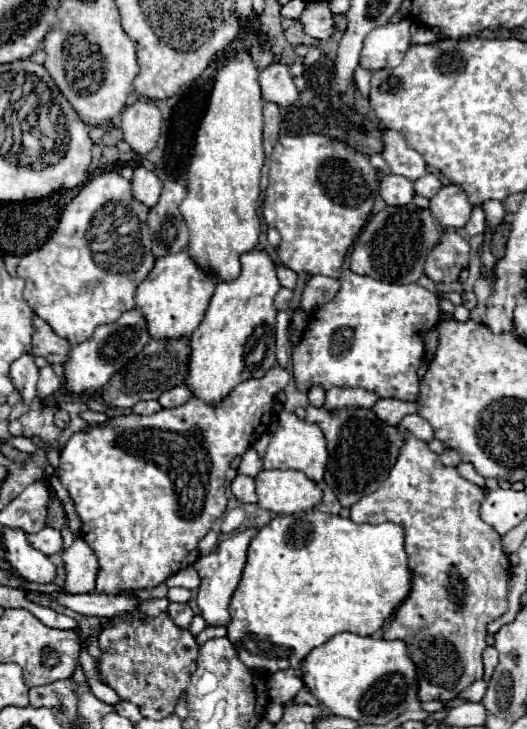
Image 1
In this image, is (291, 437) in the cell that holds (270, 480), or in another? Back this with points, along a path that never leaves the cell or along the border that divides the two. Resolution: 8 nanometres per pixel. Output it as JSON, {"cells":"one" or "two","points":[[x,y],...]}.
{"cells":"two","points":[[262,469],[295,469],[298,471],[303,471],[310,479],[312,479],[312,481],[315,481],[318,484]]}

